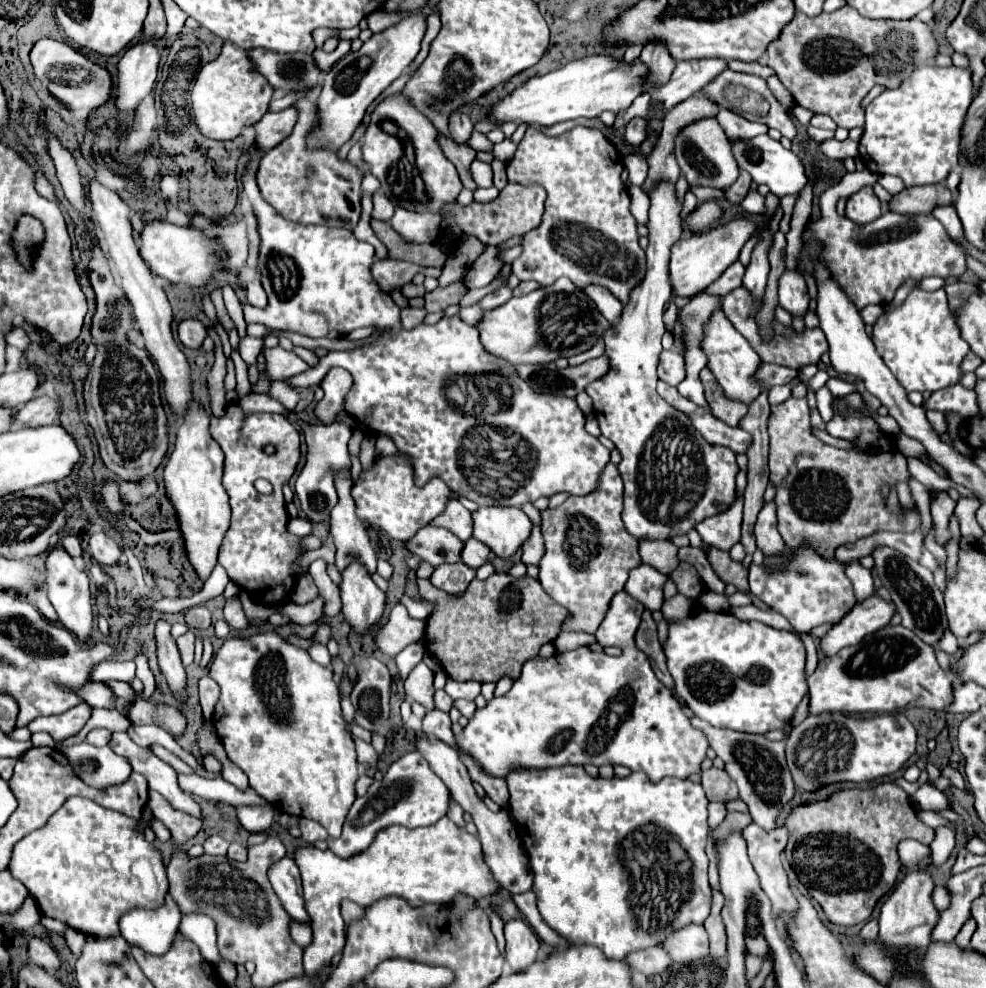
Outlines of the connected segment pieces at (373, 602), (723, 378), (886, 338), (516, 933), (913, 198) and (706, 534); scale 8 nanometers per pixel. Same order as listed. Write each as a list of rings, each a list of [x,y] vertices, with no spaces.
[[[354,560],[342,572],[342,614],[346,622],[358,632],[366,634],[372,630],[384,614],[384,592],[372,582],[366,568]]]
[[[718,308],[714,312],[714,316],[710,316],[708,324],[704,324],[702,352],[708,358],[706,366],[712,370],[712,374],[716,376],[718,384],[724,388],[728,398],[750,404],[750,400],[754,400],[760,394],[762,382],[754,380],[754,372],[760,364],[760,356],[754,352],[754,348],[750,348],[750,342],[734,328],[734,324],[730,324],[730,320],[724,316],[722,308]]]
[[[944,287],[933,292],[916,289],[898,308],[885,311],[873,325],[872,342],[906,394],[936,392],[958,384],[962,378],[960,364],[970,350],[948,310]]]
[[[522,918],[510,920],[504,926],[506,936],[506,962],[514,972],[526,970],[538,954],[540,940],[536,932],[530,928],[530,924]]]
[[[944,184],[912,186],[896,194],[890,202],[890,210],[898,214],[930,214],[936,206],[952,206],[952,192]]]
[[[742,498],[728,510],[720,512],[712,518],[702,520],[696,530],[702,540],[718,550],[730,550],[740,540],[740,524],[742,524]]]

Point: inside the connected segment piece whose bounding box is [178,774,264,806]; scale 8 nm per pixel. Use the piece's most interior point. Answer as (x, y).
(218, 789)

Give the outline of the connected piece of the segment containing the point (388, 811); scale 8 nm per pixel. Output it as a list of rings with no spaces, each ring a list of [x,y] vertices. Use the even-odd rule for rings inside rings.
[[[418,752],[404,754],[388,768],[382,782],[374,782],[368,788],[368,792],[352,804],[348,818],[344,822],[342,836],[330,840],[328,848],[334,850],[340,858],[348,858],[358,852],[364,852],[374,842],[376,832],[382,828],[394,824],[402,824],[408,828],[436,824],[442,816],[446,816],[450,800],[452,798],[446,784],[432,772],[428,762]]]

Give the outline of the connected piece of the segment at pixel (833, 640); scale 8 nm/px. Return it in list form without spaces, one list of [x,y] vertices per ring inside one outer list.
[[[870,596],[862,604],[856,604],[842,622],[838,622],[824,638],[822,650],[826,656],[834,656],[846,646],[858,644],[866,634],[876,632],[878,628],[890,624],[896,608],[892,602],[882,600],[880,596]]]

